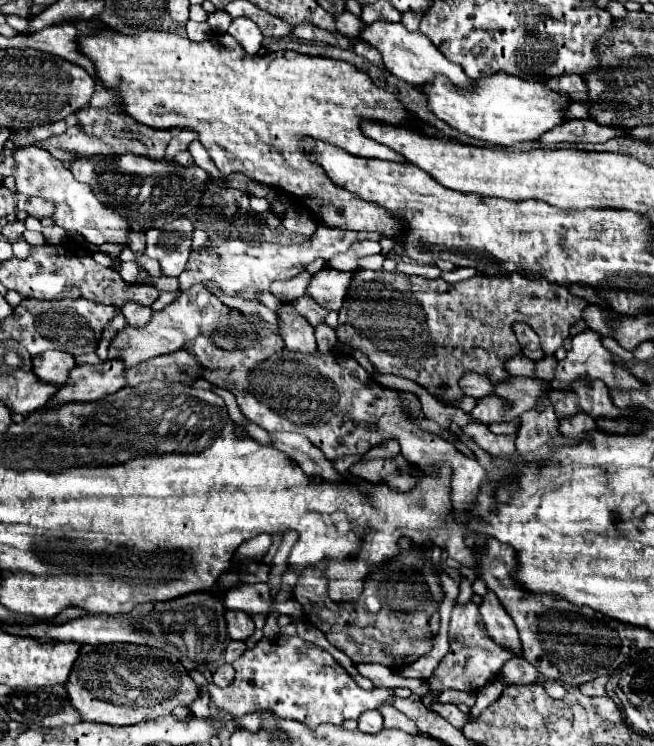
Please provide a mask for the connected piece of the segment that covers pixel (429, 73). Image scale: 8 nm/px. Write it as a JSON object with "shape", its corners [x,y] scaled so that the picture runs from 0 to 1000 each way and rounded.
{"shape":[[[575,28],[572,34],[557,34],[554,36],[554,44],[550,44],[550,52],[566,58],[569,63],[575,63],[584,74],[584,82],[587,82],[587,90],[606,101],[609,106],[639,117],[645,111],[651,111],[654,106],[661,106],[664,101],[676,98],[682,101],[694,114],[700,117],[719,117],[722,106],[713,103],[709,92],[691,82],[685,82],[673,68],[670,63],[664,63],[664,58],[642,42],[624,42],[615,31],[596,31],[596,28]]]}

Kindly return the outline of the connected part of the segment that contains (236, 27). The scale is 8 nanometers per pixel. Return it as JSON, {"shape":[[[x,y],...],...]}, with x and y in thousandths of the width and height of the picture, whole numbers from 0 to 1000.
{"shape":[[[364,23],[355,28],[349,44],[370,60],[370,66],[379,74],[391,74],[401,63],[401,44],[394,39],[394,34],[388,34],[388,28],[382,28],[379,23]]]}

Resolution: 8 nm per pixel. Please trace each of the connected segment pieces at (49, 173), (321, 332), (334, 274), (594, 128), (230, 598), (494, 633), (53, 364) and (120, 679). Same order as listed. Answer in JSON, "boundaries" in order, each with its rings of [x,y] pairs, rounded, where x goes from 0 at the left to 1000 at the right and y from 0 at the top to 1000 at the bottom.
{"boundaries":[[[[55,194],[31,200],[31,202],[18,205],[18,208],[21,208],[24,218],[28,218],[24,227],[21,227],[28,256],[37,259],[37,261],[70,267],[70,269],[76,267],[86,275],[86,283],[80,286],[80,296],[89,304],[122,312],[141,328],[193,326],[196,302],[193,302],[190,291],[183,291],[183,286],[168,280],[162,272],[150,269],[144,256],[131,245],[116,243],[113,235],[107,232],[107,227],[95,216],[83,213],[73,202],[55,197]]],[[[497,433],[489,434],[489,437],[480,438],[480,448],[486,469],[491,473],[498,475],[508,471],[517,461],[511,441],[505,440]]],[[[495,358],[492,363],[486,363],[483,369],[477,369],[468,393],[495,414],[502,417],[517,417],[526,395],[535,385],[535,366],[526,363],[514,363],[514,361],[502,361]]],[[[872,160],[865,168],[853,168],[853,173],[841,173],[835,184],[826,184],[829,192],[927,192],[936,184],[957,181],[939,170],[920,170],[902,160]]],[[[370,784],[361,790],[352,790],[343,800],[343,814],[358,819],[376,819],[379,824],[404,822],[416,808],[416,798],[410,784]]],[[[743,795],[740,806],[734,808],[731,816],[743,835],[743,846],[755,857],[755,862],[761,862],[771,870],[780,870],[786,878],[798,881],[798,865],[792,857],[789,838],[783,832],[783,827],[774,822],[774,816],[768,814],[768,808],[761,806],[761,800],[755,795]]],[[[67,471],[49,481],[52,487],[52,500],[83,516],[98,516],[107,495],[113,495],[113,479],[98,471]]],[[[128,873],[113,889],[101,924],[107,942],[122,953],[128,966],[162,972],[208,972],[242,964],[248,958],[260,958],[269,945],[291,945],[306,932],[300,916],[278,891]]]]}

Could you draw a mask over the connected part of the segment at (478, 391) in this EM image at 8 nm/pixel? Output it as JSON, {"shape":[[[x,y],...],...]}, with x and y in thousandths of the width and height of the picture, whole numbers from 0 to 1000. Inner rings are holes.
{"shape":[[[709,500],[700,511],[709,529],[734,535],[737,529],[752,529],[752,513],[746,513],[743,503],[734,500]]]}

